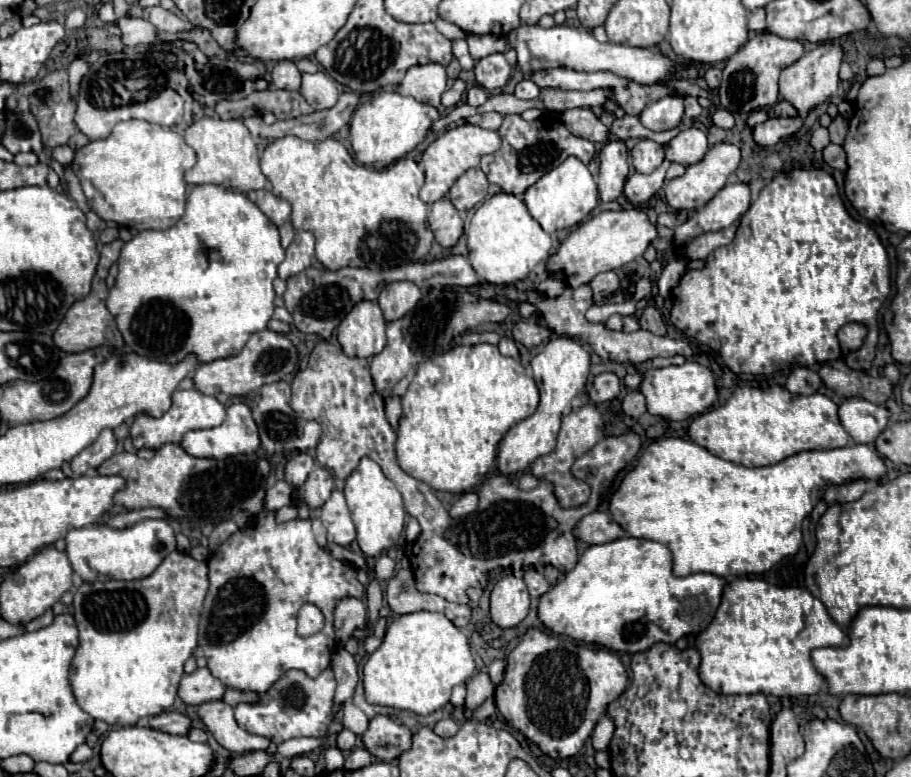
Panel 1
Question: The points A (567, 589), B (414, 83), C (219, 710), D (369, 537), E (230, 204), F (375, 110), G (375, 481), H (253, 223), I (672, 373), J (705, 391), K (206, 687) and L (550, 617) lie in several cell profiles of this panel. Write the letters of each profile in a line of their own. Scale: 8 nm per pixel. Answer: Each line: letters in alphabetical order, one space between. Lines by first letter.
A L
B
C
D G
E H
F
I J
K

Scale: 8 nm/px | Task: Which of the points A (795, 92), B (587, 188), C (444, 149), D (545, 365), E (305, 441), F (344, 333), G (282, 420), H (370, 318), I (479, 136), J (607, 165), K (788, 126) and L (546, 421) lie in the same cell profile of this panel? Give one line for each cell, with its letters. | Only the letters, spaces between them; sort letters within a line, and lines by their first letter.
A
B
C I
D L
E G
F H
J
K

